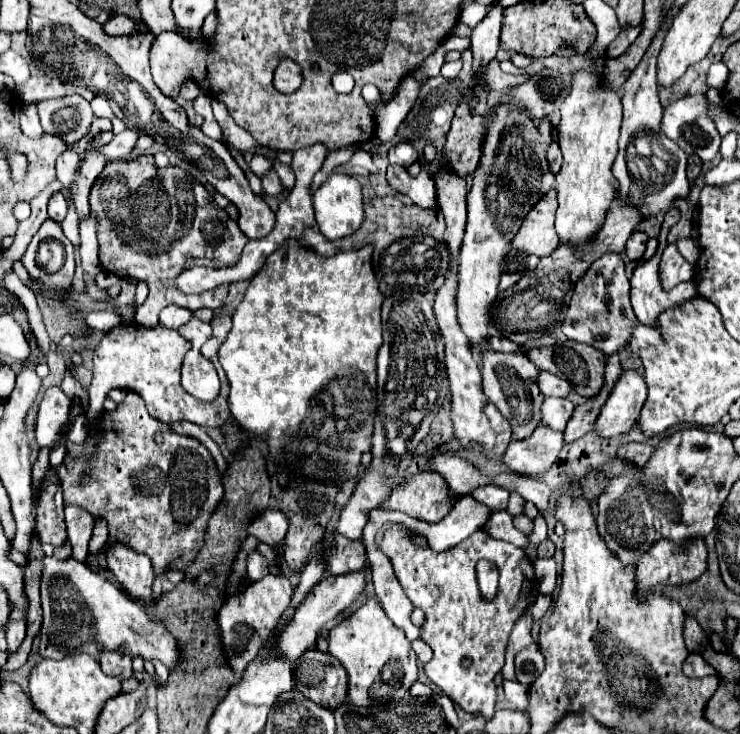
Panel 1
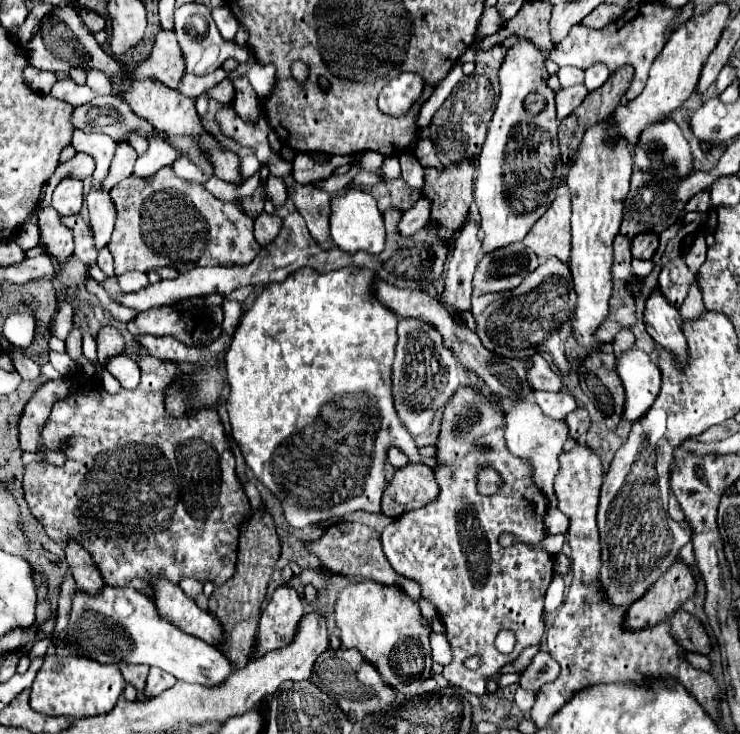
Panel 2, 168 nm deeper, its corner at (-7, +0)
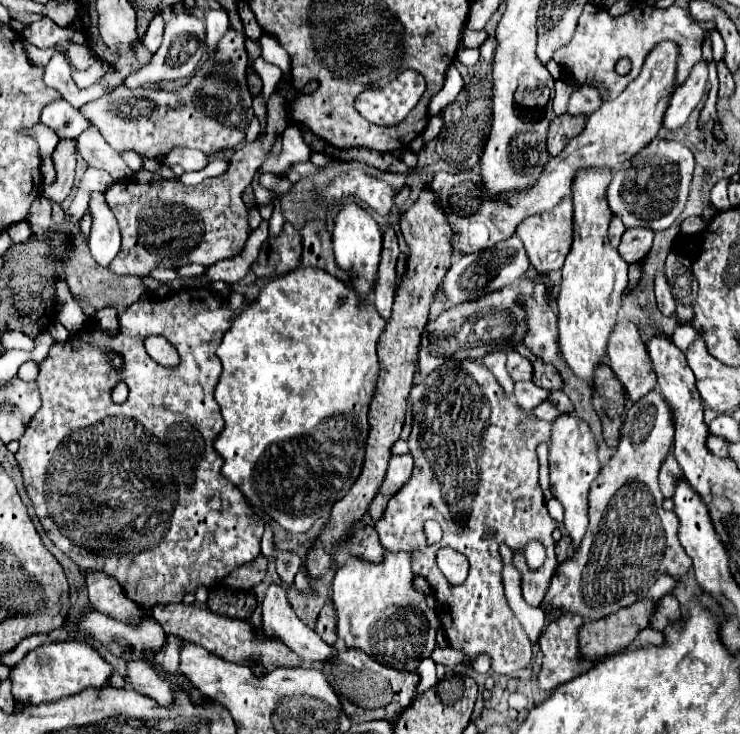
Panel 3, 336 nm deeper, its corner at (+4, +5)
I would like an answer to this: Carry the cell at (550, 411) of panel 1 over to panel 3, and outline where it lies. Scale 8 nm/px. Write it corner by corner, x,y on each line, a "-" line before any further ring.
516,382
514,396
518,400
518,406
524,408
524,412
532,412
538,404
550,398
550,390
540,388
534,382

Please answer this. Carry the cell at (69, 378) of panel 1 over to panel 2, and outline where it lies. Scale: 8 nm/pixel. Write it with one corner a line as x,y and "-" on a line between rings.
71,329
69,337
65,339
65,351
74,361
81,357
81,329

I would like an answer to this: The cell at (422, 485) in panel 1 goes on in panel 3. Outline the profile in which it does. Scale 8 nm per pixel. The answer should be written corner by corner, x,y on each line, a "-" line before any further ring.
410,454
390,458
390,466
388,466
388,472
380,486
380,492
376,494
376,498
372,500
372,504
368,508
368,514
372,516
372,520
380,520
380,516
386,510
388,500
410,480
412,468
414,468
414,462
412,462

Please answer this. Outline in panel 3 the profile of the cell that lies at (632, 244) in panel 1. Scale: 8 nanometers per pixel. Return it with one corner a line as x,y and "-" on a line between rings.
630,228
622,234
618,252
628,264
640,262
650,250
652,238
654,238
654,232
648,228

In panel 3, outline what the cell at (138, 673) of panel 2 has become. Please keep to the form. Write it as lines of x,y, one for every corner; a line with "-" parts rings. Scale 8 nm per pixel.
128,662
126,664
126,678
132,690
150,696
162,706
168,706
172,702
172,690
170,682
158,676
148,662

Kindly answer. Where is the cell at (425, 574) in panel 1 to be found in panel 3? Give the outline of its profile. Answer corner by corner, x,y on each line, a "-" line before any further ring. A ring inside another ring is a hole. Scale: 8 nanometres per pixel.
450,360
442,364
426,380
412,388
410,398
414,402
414,426
408,438
408,446
414,458
414,472
408,484
404,484
404,488
396,492
396,496
392,496
384,516
374,526
380,536
380,544
388,552
404,550
412,554
412,572
428,580
436,596
436,614
442,622
450,648
464,652
468,660
480,654
488,654
490,660
532,660
532,642
520,622
514,618
504,598
500,576
502,558
498,546
508,544
512,548
512,562
522,576
522,596
530,606
540,606
550,586
550,578
556,570
556,544
552,540
552,530
558,524
548,516
548,510
544,506
544,496
538,484
536,448
542,442
550,440
552,426
544,424
544,420
536,420
536,416
522,412
516,400
508,400
508,396
504,396
504,390
500,388
500,384
496,384
496,378
492,376
492,372
488,372
488,368
468,360
-
428,518
436,520
444,532
442,540
434,546
424,544
422,524
-
486,530
494,530
494,536
488,540
482,538
-
532,540
540,540
546,546
546,562
538,570
532,570
526,564
526,556
522,552
522,548
-
440,546
450,546
468,558
470,572
464,584
452,586
438,570
436,550

